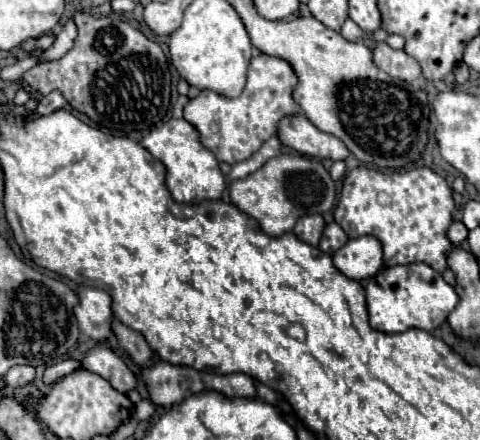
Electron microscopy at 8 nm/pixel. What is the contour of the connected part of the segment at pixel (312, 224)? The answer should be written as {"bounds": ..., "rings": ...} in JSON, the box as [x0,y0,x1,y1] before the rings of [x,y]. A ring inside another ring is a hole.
{"bounds":[294,215,324,245],"rings":[[[306,215],[306,217],[300,217],[296,227],[294,227],[294,235],[310,245],[318,245],[320,241],[320,235],[322,235],[322,229],[324,229],[324,219],[322,215]]]}

